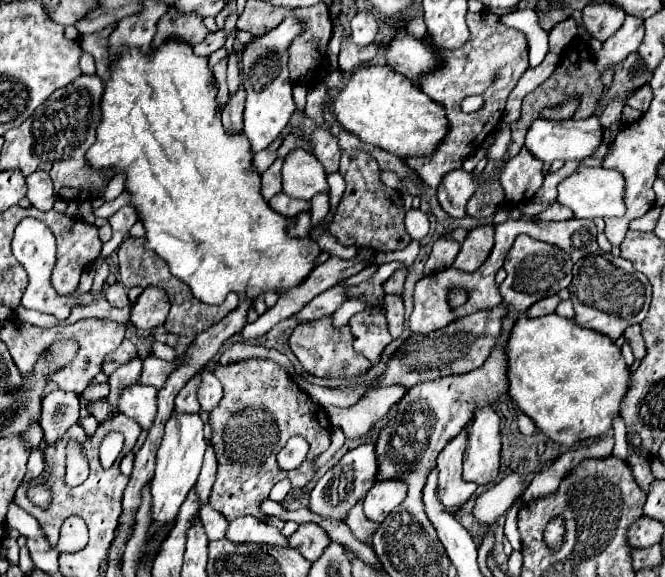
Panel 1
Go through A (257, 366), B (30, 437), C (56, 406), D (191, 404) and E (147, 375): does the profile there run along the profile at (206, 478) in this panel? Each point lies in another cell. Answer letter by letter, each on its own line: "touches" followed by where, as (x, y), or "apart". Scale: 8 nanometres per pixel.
A: touches (215, 472)
B: apart
C: apart
D: apart
E: apart

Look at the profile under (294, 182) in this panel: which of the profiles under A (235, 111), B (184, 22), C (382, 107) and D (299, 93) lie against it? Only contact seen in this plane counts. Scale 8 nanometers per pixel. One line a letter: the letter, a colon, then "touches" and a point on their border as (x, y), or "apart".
A: apart
B: apart
C: apart
D: apart

